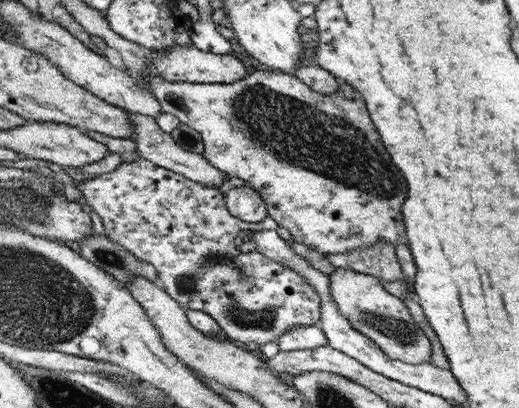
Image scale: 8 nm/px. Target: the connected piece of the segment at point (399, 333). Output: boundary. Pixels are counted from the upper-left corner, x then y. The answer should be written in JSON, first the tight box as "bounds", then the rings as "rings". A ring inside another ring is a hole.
{"bounds":[329,268,430,364],"rings":[[[336,268],[329,275],[330,294],[338,311],[350,325],[369,337],[389,357],[409,364],[430,362],[430,341],[412,321],[408,308],[390,293],[373,275],[358,273],[348,268]]]}

